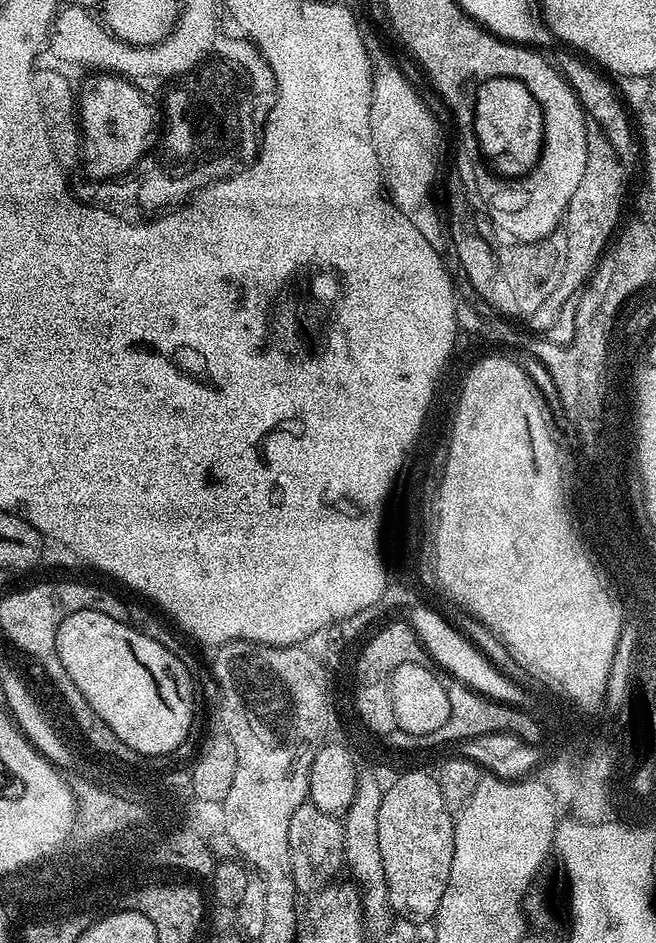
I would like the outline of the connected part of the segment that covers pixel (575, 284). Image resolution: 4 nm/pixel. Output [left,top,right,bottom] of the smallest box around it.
[527,119,626,334]

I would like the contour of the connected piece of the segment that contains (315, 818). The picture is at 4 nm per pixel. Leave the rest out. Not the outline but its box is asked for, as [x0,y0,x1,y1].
[290,802,345,894]

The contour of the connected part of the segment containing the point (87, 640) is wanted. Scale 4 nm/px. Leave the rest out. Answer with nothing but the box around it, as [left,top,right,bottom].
[56,610,192,756]

